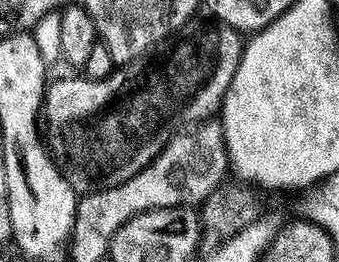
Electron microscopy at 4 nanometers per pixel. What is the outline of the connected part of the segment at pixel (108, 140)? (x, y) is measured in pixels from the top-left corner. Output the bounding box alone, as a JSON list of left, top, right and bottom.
[43,20,245,196]

